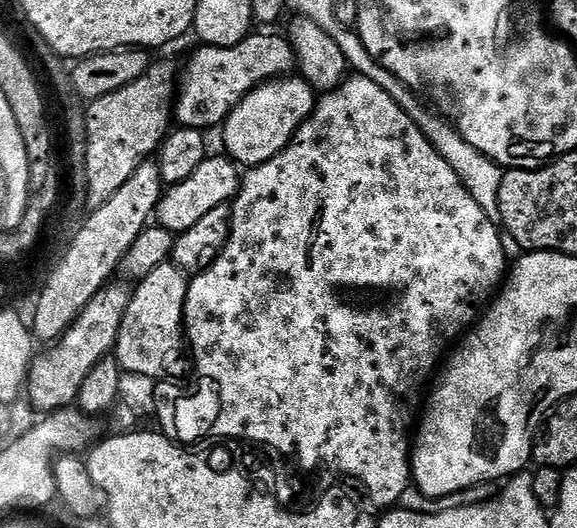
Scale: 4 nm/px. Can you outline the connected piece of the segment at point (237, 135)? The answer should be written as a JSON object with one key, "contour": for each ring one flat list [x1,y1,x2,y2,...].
{"contour":[[301,78,269,80,252,94,248,94,232,110,232,114,221,125,222,144,225,155,235,164,249,170,276,158,292,142,300,126,314,112,316,91,308,81]]}

